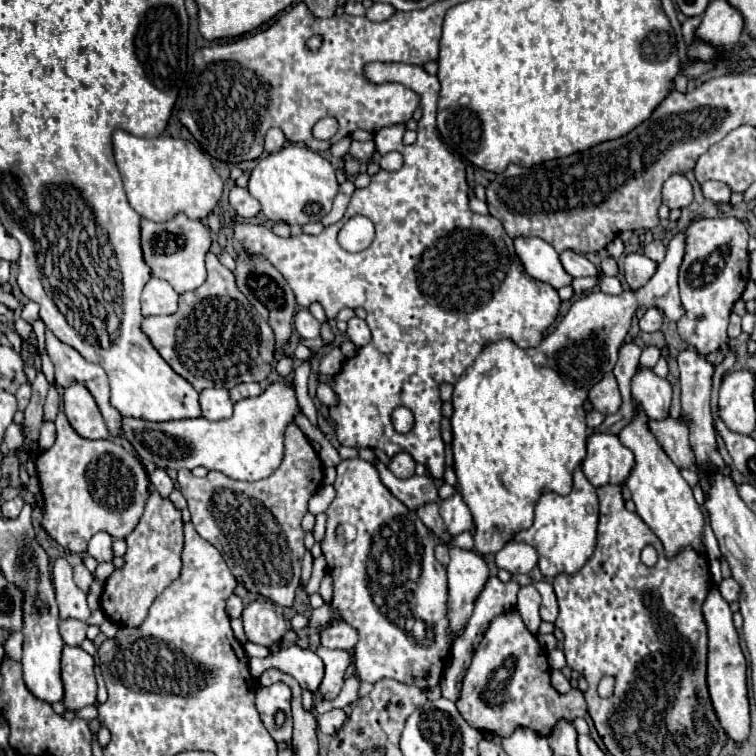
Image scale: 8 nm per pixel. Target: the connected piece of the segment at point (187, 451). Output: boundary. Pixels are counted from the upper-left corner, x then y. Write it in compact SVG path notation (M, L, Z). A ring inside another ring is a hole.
M285 382L271 384L263 394L245 398L235 404L235 412L227 420L209 422L207 418L149 422L137 418L121 418L121 434L135 448L141 462L151 462L157 468L189 468L205 466L219 470L235 480L267 478L283 458L283 428L299 412L293 386Z

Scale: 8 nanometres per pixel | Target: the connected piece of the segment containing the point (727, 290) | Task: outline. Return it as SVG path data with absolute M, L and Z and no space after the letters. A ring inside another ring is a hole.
M717 216L693 222L687 228L687 250L679 270L681 302L687 310L685 318L677 322L680 337L693 344L697 352L707 354L728 342L729 314L735 300L741 298L749 280L749 232L739 218ZM695 318L705 318L697 322Z

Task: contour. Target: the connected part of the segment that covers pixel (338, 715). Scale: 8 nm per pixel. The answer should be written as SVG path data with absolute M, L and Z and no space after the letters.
M335 708L335 710L329 710L329 712L321 714L319 720L317 720L317 724L319 724L319 730L323 734L335 734L345 724L345 718L347 718L345 712Z

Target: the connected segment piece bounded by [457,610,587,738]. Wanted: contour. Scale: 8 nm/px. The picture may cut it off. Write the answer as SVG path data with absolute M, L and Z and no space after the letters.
M517 610L491 620L483 640L475 648L473 662L461 686L457 708L473 728L493 732L501 738L511 736L517 726L549 736L559 720L573 722L575 718L587 718L585 696L579 688L561 694L551 686L545 650L541 648L537 636L525 628Z

